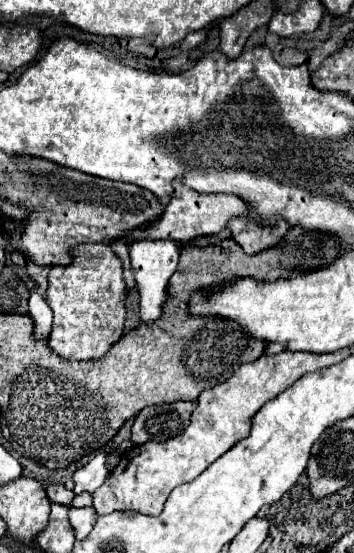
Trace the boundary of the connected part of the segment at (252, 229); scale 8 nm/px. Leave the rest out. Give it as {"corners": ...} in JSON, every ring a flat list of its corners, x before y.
{"corners":[[244,214,234,218,228,224,228,230,246,254,256,254,268,246,278,244,278,240,286,236,288,224,284,224,284,220,276,220,276,228,260,228,260,224,252,224,252,220,248,220,248,214]]}

